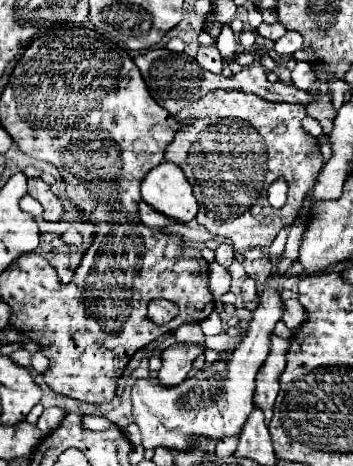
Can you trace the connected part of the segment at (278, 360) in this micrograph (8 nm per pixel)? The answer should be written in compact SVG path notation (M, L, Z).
M271 334L269 358L263 362L263 366L255 378L255 404L263 410L267 422L273 414L273 402L279 392L279 376L285 370L287 350L289 350L289 340L283 340L283 338Z

